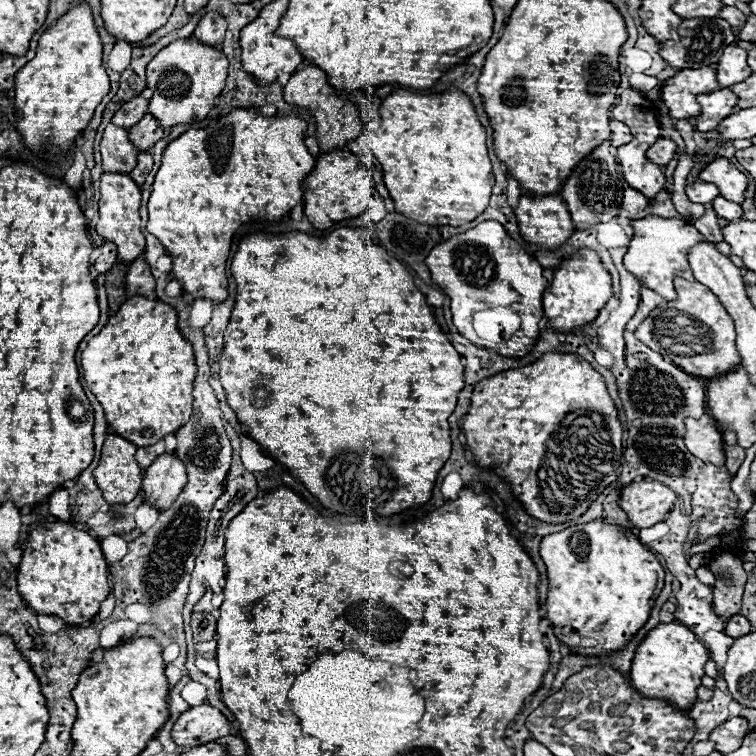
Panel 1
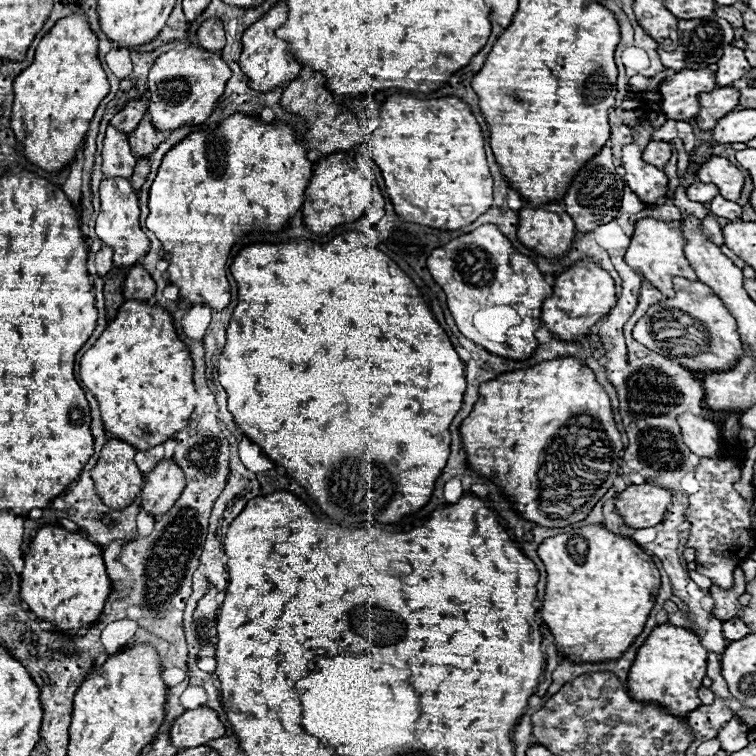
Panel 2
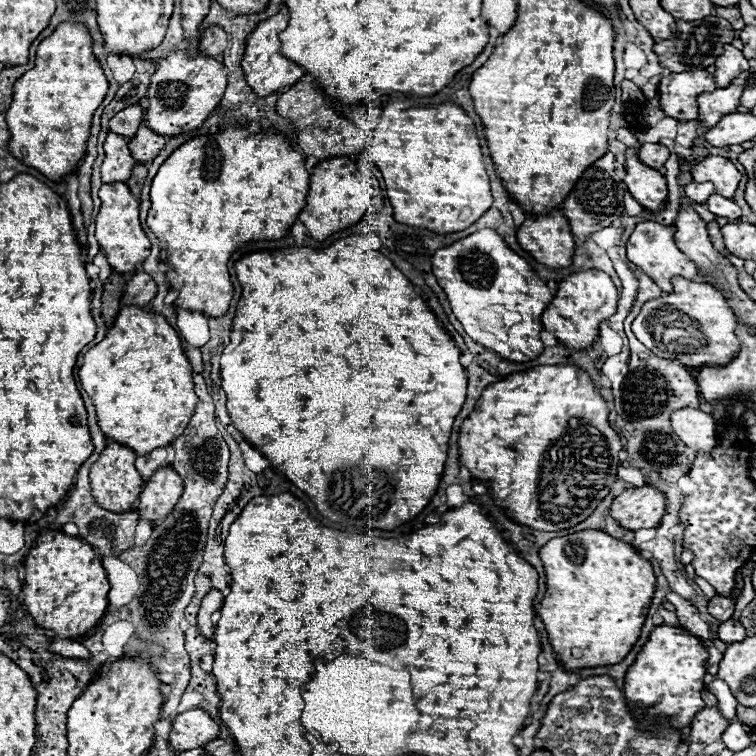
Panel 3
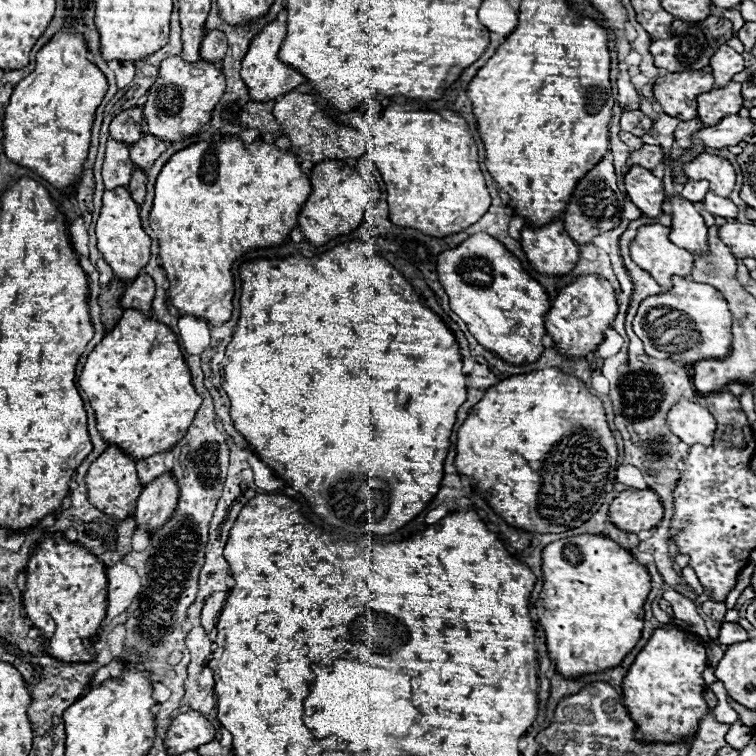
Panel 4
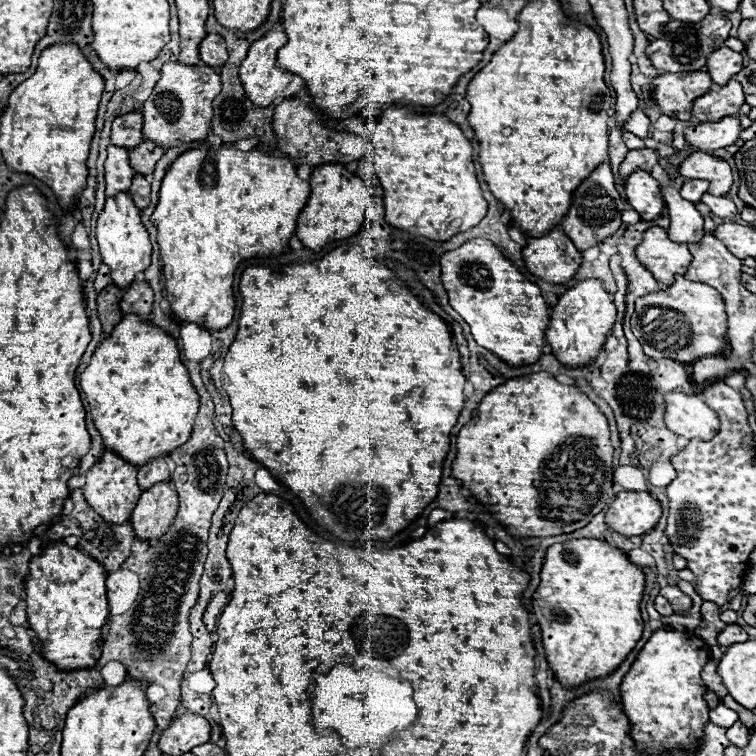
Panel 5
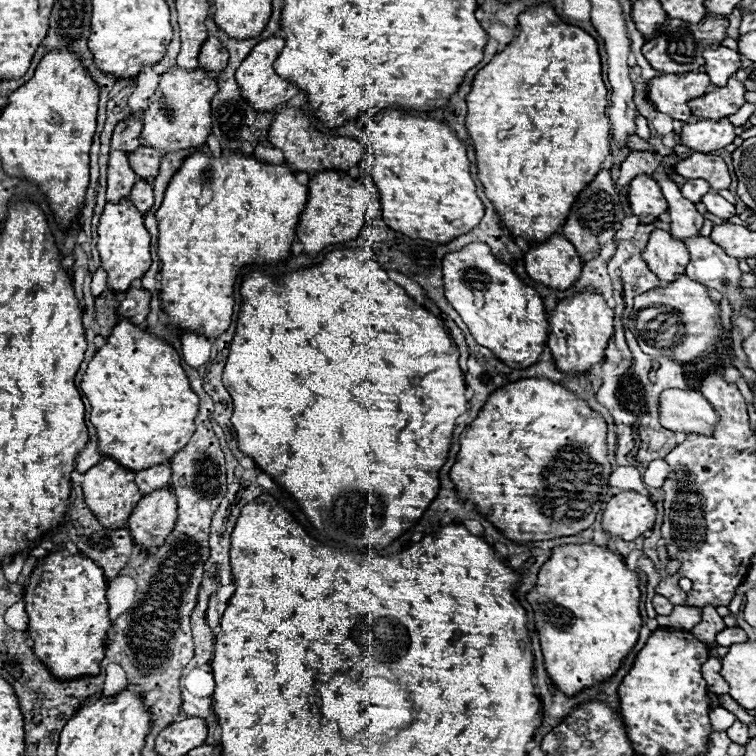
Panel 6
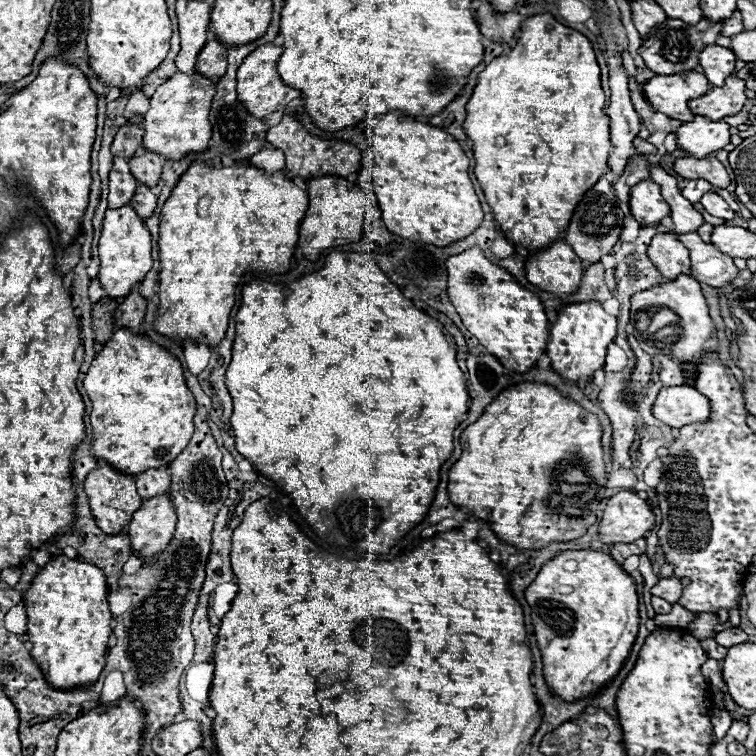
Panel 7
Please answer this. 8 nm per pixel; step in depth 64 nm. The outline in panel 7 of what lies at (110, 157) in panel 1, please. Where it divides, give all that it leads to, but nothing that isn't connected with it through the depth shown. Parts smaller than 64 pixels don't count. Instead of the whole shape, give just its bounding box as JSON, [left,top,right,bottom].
[108,156,138,208]

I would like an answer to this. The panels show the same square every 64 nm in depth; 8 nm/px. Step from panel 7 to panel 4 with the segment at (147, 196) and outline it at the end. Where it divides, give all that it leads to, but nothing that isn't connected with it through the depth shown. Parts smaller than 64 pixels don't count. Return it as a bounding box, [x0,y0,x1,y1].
[128,170,146,204]

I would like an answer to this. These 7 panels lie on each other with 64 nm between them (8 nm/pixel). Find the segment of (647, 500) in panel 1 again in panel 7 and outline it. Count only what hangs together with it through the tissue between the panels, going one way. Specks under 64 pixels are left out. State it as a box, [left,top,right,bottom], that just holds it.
[598,492,654,546]

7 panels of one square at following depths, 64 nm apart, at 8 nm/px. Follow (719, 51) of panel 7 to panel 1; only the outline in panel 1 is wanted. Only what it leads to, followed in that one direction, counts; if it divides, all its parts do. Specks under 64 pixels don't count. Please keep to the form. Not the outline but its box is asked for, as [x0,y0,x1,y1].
[716,46,752,88]

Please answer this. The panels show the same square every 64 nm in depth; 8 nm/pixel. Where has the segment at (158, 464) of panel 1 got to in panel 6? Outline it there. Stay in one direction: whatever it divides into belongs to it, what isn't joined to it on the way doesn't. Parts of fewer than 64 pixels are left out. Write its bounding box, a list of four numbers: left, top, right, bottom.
[128,490,176,552]

